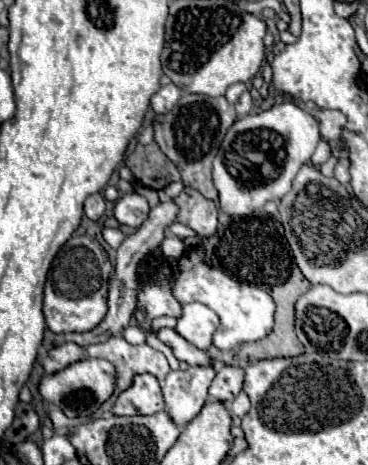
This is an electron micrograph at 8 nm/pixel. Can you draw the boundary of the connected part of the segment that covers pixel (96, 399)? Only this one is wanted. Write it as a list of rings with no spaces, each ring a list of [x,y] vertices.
[[[86,358],[82,362],[70,364],[68,368],[60,370],[56,374],[42,376],[40,394],[48,402],[56,404],[68,418],[88,418],[114,394],[116,376],[118,376],[118,372],[114,372],[114,366],[108,360]]]

